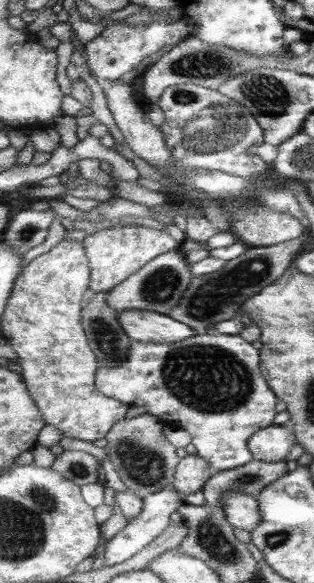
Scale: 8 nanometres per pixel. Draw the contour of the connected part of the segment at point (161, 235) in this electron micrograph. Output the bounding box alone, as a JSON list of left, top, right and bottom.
[83,221,180,294]

